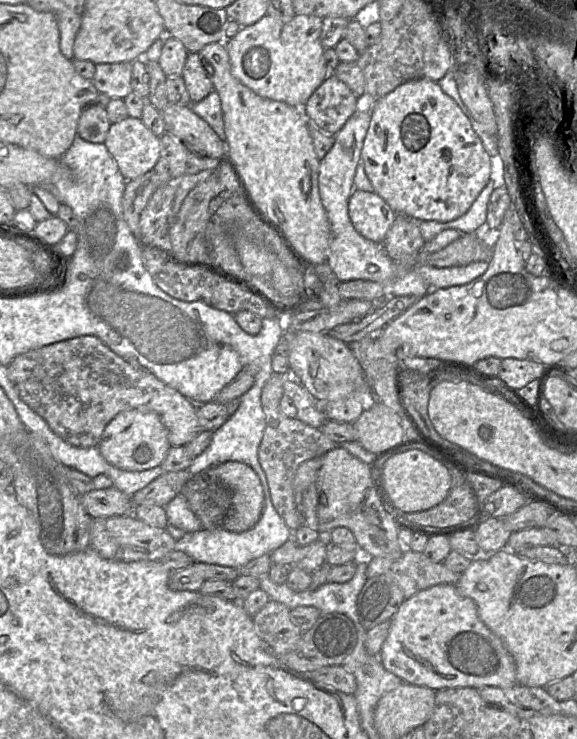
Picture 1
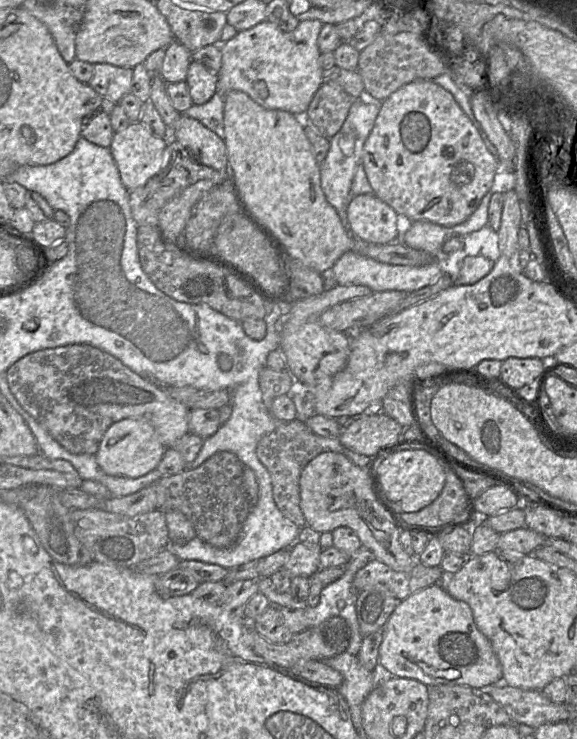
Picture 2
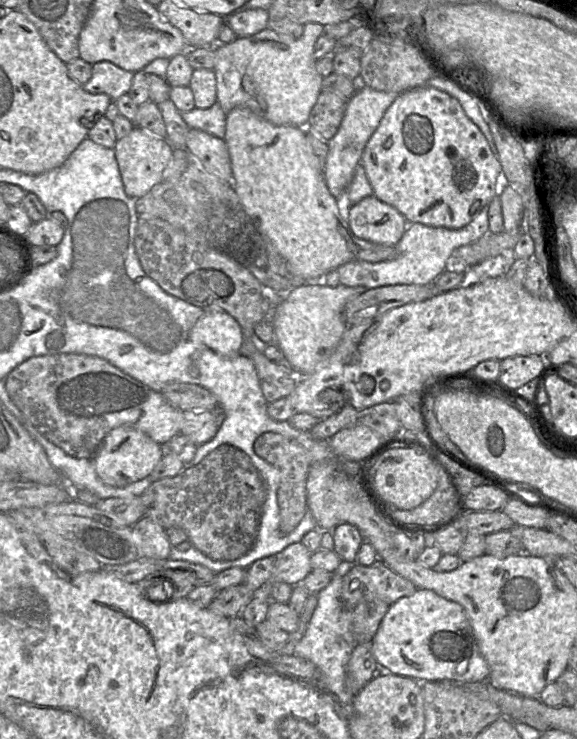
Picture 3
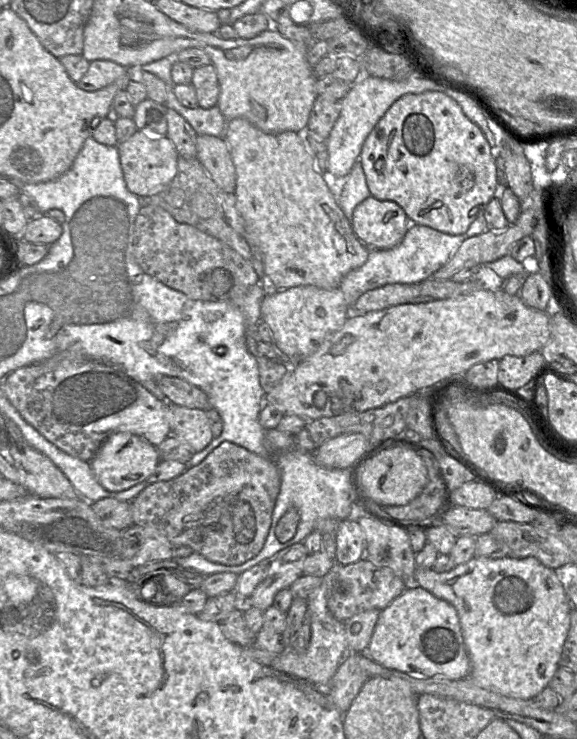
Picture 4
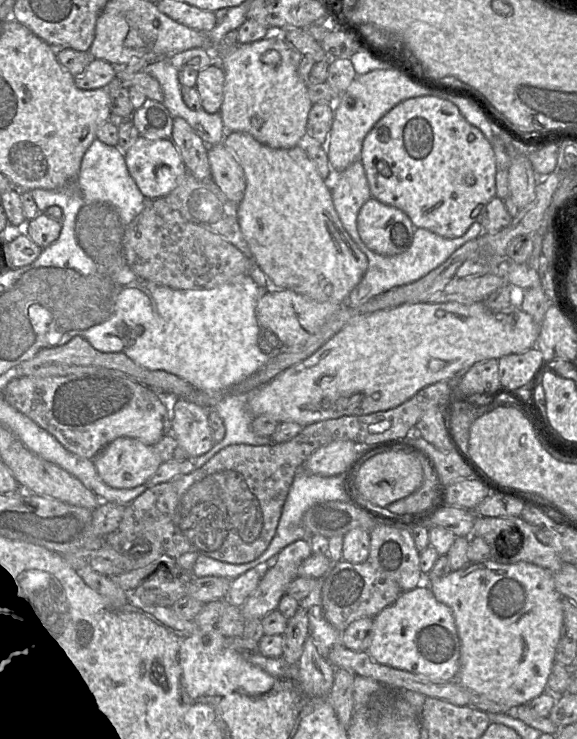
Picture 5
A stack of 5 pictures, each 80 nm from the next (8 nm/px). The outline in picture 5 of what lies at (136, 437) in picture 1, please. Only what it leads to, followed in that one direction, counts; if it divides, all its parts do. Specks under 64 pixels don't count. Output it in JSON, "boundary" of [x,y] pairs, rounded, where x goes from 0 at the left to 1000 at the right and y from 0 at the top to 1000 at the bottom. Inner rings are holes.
{"boundary":[[[206,591],[161,620],[172,647],[199,662],[229,662],[250,655],[281,627],[265,604],[237,594]]]}

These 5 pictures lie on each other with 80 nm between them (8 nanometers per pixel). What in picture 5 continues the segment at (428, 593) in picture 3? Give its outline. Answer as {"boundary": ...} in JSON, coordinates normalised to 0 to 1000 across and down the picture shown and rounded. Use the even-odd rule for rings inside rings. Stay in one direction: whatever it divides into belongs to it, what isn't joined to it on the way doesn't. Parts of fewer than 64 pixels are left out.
{"boundary":[[[740,789],[698,800],[679,819],[646,836],[645,865],[636,882],[659,899],[735,915],[752,924],[789,922],[795,908],[797,866],[783,825],[754,809]]]}

